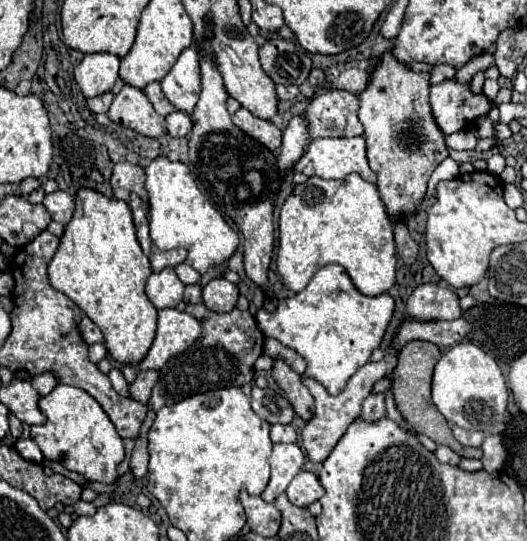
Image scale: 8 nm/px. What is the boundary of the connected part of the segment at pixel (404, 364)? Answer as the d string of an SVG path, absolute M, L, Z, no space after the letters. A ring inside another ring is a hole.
M407 342L403 346L403 350L397 356L397 366L393 370L393 398L395 404L399 408L399 412L403 414L405 422L419 434L429 436L435 444L445 444L451 450L455 450L459 456L467 456L467 458L481 458L481 448L465 448L459 442L455 442L451 428L447 424L447 420L441 416L441 412L435 408L435 404L431 402L431 376L433 376L433 368L437 364L437 360L441 358L441 352L435 344L431 342Z

